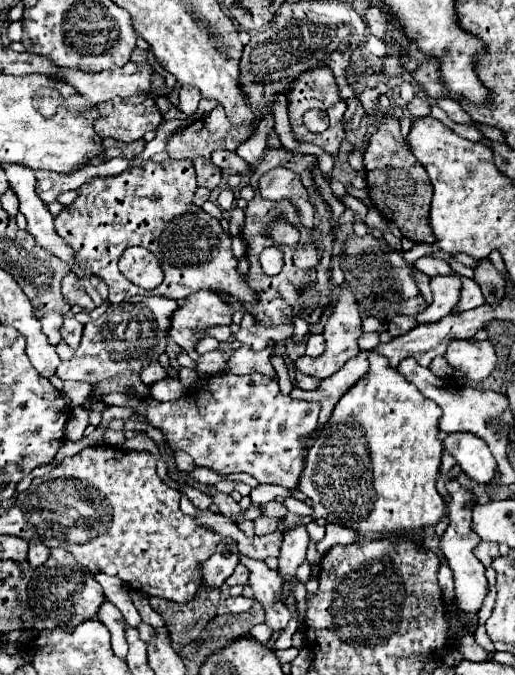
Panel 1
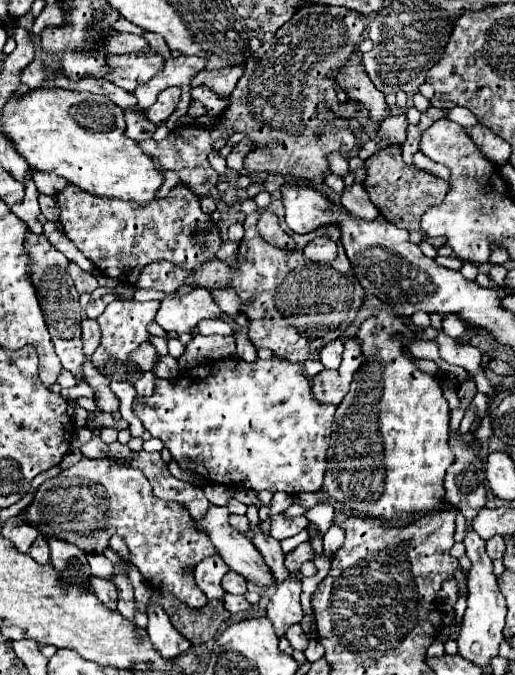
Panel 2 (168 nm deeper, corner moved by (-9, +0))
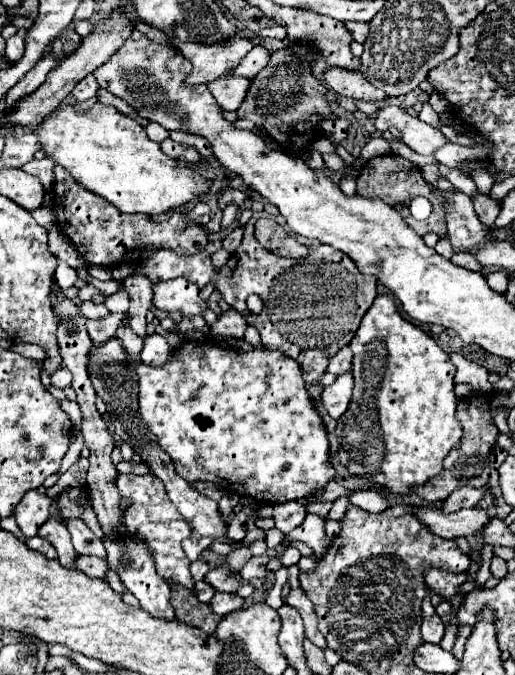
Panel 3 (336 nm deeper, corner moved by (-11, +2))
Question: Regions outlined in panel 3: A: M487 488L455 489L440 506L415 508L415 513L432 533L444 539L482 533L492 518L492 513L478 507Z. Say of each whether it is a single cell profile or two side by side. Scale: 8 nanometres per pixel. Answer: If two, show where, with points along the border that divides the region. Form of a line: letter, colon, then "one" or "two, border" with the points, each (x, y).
A: two, border (440, 506), (447, 513), (455, 512), (462, 507), (477, 506)

